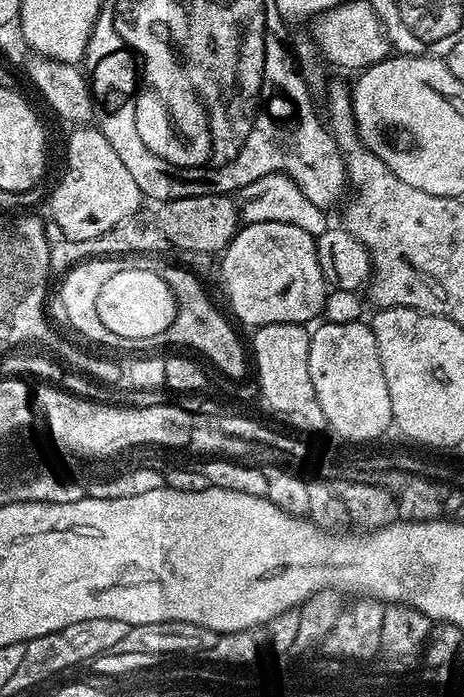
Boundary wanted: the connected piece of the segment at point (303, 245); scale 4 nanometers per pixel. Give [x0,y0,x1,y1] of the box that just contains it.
[220,222,330,326]

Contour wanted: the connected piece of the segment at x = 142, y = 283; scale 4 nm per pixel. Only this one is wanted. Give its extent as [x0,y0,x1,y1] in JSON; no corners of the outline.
[98,270,176,342]

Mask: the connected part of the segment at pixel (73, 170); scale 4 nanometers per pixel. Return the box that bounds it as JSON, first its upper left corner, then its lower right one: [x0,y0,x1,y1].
[51,126,142,240]

